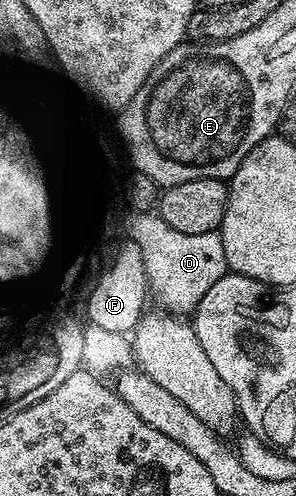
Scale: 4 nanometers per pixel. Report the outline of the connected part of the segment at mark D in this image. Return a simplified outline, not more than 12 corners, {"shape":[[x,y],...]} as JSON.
{"shape":[[139,212],[126,232],[165,311],[190,314],[228,271],[218,232]]}

